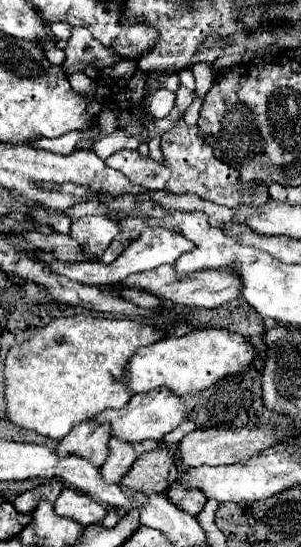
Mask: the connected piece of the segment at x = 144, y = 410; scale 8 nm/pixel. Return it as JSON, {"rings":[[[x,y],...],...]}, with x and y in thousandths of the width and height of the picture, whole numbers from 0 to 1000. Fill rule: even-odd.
{"rings":[[[528,707],[522,715],[442,722],[435,733],[409,748],[395,748],[395,751],[342,751],[316,766],[329,773],[362,773],[369,777],[369,795],[382,795],[382,799],[395,799],[409,806],[449,810],[449,806],[475,806],[475,803],[535,806],[555,792],[568,792],[608,770],[621,770],[628,755],[621,755],[615,733],[595,722],[575,722],[568,715],[548,715],[548,707]]]}

